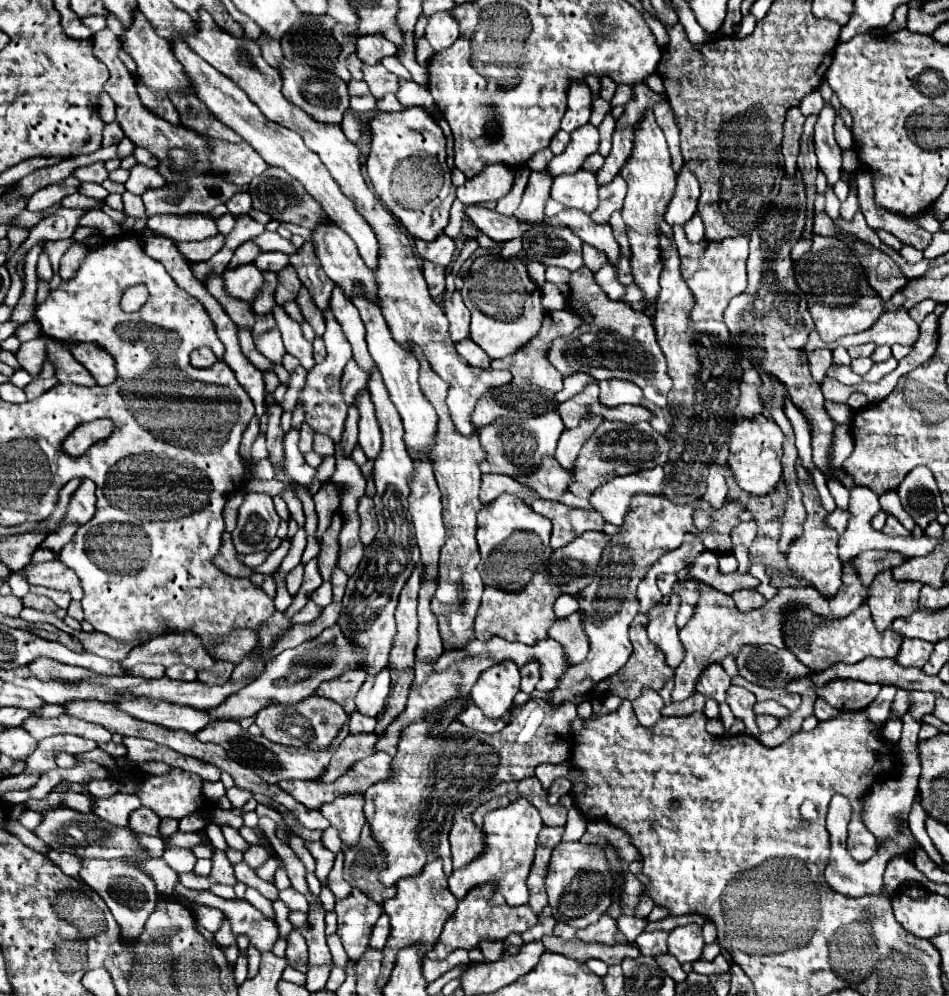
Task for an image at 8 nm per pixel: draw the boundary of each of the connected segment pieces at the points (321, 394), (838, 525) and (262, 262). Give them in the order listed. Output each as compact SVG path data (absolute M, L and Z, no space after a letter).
M330 310L326 312L326 332L324 332L322 338L326 342L328 356L326 356L326 360L322 364L316 364L306 374L306 384L300 390L298 404L304 408L306 424L310 428L314 428L316 432L332 436L332 440L336 444L340 444L342 430L344 430L344 420L346 420L346 410L348 410L346 404L344 404L344 400L342 400L342 392L340 392L340 376L342 376L342 368L352 358L352 352L350 352L350 342L346 340L346 336L342 336L342 328L338 326L338 322L330 314Z
M836 508L830 516L826 516L826 524L828 524L828 526L832 526L838 534L842 534L842 532L846 530L848 520L850 520L848 510L840 510L840 508Z
M262 252L260 256L254 258L252 264L256 264L256 268L260 268L260 270L278 272L280 268L284 268L288 264L288 256L282 252Z

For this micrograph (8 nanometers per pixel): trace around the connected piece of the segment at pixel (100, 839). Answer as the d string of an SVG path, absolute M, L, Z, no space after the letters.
M66 806L44 810L42 822L34 830L34 834L52 850L60 850L60 852L74 850L74 854L82 854L82 856L92 854L92 858L118 858L118 856L130 856L130 852L142 852L142 848L138 848L134 834L128 832L128 828L106 824L102 818L94 816L92 812L82 814Z

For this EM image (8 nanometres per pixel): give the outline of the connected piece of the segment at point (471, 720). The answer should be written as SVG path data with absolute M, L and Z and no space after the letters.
M468 704L468 708L458 716L458 720L460 720L464 726L474 728L474 730L484 732L484 734L496 734L496 732L500 732L500 730L506 726L502 720L486 718L476 704Z

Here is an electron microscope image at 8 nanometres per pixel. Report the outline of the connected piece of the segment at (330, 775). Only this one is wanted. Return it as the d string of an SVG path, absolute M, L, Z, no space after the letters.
M348 734L340 742L340 746L336 748L336 754L330 760L330 768L326 770L326 776L322 776L322 782L334 782L344 772L348 772L356 762L360 762L362 758L366 758L374 752L376 752L374 734L370 734L370 736L366 736L366 734L358 734L358 736Z

